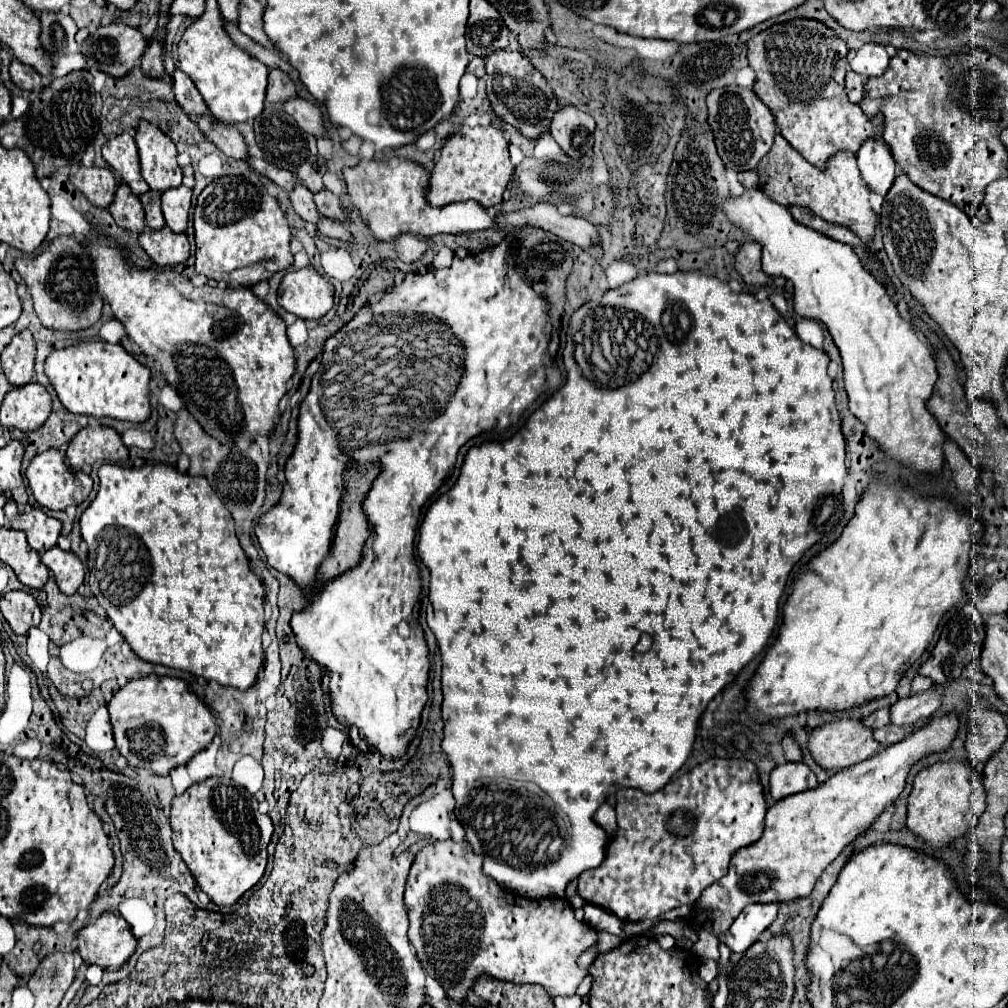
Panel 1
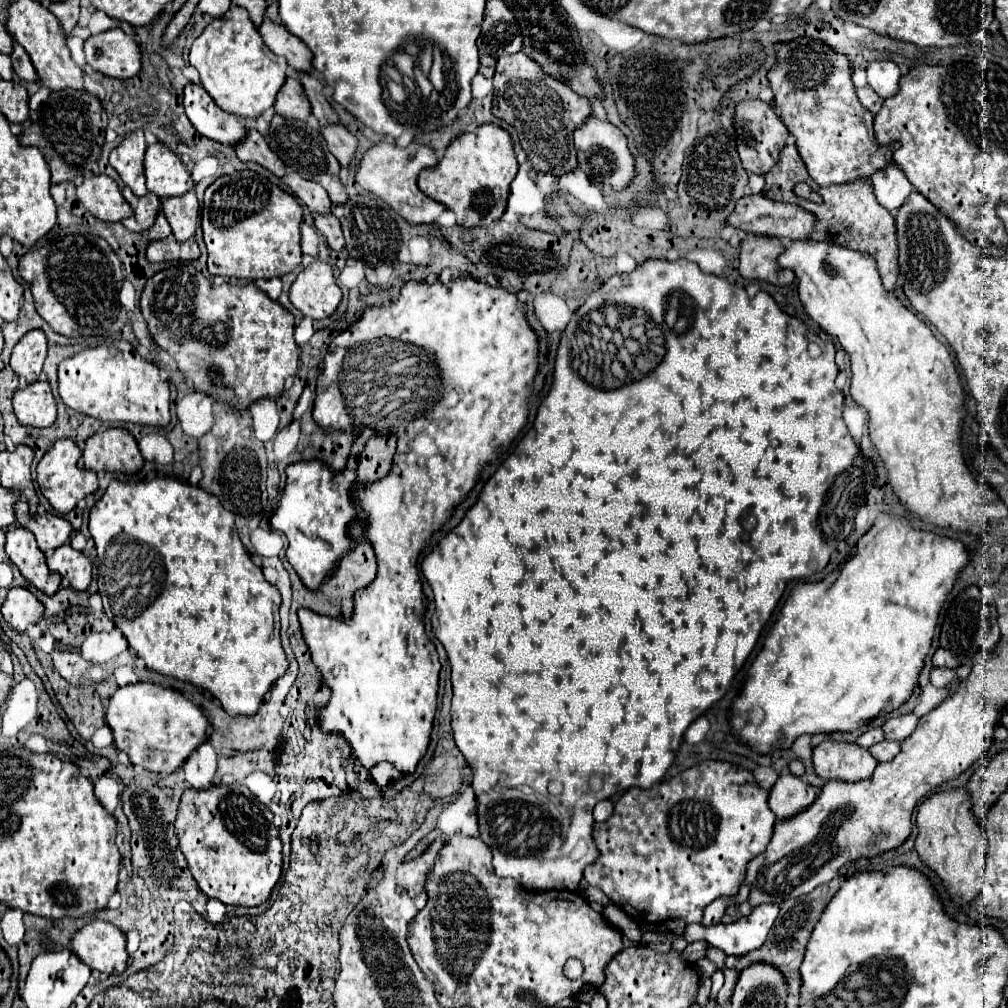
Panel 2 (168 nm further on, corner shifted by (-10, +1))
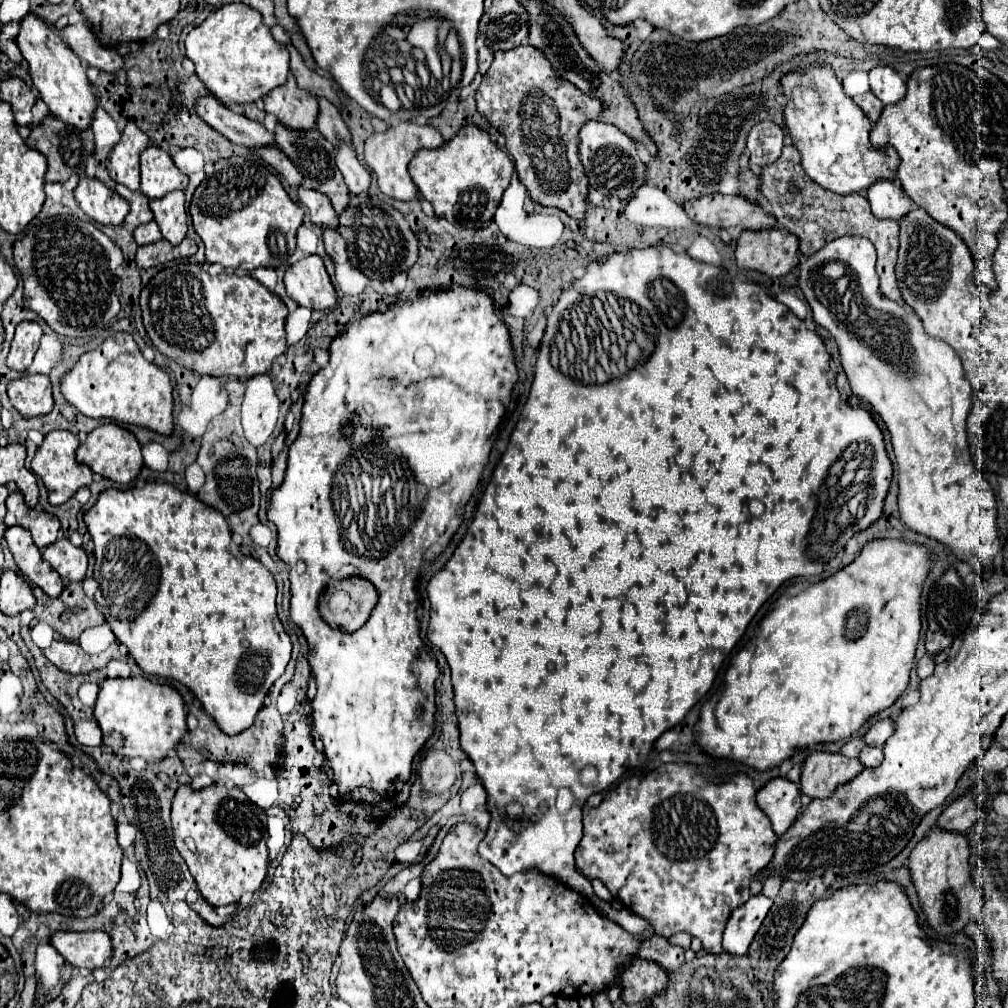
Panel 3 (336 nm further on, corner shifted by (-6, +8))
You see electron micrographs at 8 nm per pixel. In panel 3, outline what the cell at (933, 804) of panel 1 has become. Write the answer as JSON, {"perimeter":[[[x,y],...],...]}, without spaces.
{"perimeter":[[[936,825],[928,829],[926,837],[910,853],[910,875],[916,885],[922,909],[928,923],[938,931],[942,939],[946,939],[950,933],[962,931],[968,921],[980,921],[982,895],[974,885],[970,855],[972,841],[968,835],[956,835],[956,831],[940,831]]]}

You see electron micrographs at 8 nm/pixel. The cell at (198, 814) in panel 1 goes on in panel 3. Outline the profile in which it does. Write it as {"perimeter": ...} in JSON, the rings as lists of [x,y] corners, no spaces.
{"perimeter":[[[180,785],[172,803],[172,829],[176,849],[210,905],[238,903],[244,893],[256,893],[266,883],[270,865],[266,813],[242,789],[210,785],[196,791]]]}

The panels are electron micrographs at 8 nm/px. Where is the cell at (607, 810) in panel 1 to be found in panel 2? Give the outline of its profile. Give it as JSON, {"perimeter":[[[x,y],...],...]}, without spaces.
{"perimeter":[[[600,800],[594,808],[594,820],[604,822],[604,818],[610,818],[612,814],[612,802],[610,800]]]}

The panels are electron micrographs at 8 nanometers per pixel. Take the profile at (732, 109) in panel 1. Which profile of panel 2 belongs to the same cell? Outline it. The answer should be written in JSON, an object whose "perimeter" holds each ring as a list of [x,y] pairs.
{"perimeter":[[[744,100],[736,106],[736,114],[734,114],[734,122],[736,122],[736,132],[738,132],[738,154],[742,160],[742,166],[748,172],[754,174],[766,174],[778,160],[782,148],[786,146],[786,140],[790,136],[788,128],[784,126],[784,122],[774,114],[772,106],[762,102],[762,100]]]}

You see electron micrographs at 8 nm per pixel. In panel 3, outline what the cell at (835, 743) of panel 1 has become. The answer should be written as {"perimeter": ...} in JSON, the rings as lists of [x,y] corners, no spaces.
{"perimeter":[[[812,751],[802,767],[800,789],[808,797],[828,797],[832,791],[862,773],[864,765],[842,753]]]}

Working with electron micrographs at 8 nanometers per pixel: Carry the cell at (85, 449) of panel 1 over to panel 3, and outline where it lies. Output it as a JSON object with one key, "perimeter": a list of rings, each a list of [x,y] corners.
{"perimeter":[[[104,423],[104,425],[96,427],[92,433],[88,433],[88,439],[76,451],[76,459],[80,463],[88,465],[94,473],[108,477],[112,481],[118,481],[118,483],[132,481],[144,465],[142,453],[140,453],[140,443],[128,429],[124,429],[116,423]]]}

